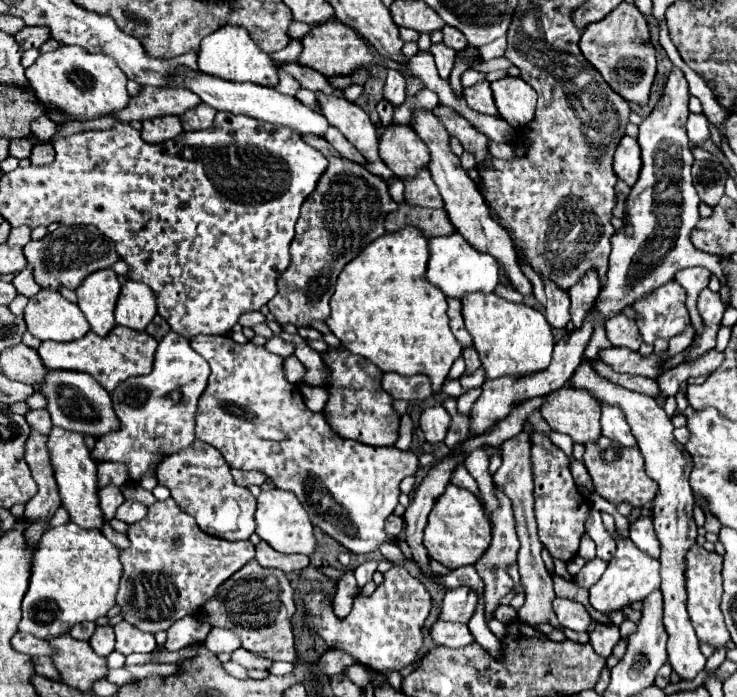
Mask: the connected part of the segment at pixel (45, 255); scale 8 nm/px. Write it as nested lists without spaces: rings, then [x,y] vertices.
[[[70,226],[58,228],[52,234],[46,234],[42,240],[30,240],[24,246],[24,256],[32,266],[34,280],[44,290],[58,292],[62,286],[76,290],[84,278],[102,268],[112,268],[120,258],[112,240],[108,240],[96,226]]]

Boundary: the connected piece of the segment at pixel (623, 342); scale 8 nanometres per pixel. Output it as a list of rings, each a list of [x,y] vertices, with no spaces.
[[[620,314],[606,322],[606,336],[612,342],[612,346],[626,346],[634,352],[642,344],[640,330],[636,328],[636,322],[632,318],[628,318],[626,314]]]

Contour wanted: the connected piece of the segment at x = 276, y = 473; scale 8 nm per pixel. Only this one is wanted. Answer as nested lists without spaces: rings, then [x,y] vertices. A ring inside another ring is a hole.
[[[194,336],[190,346],[206,358],[212,368],[208,386],[198,400],[196,416],[196,438],[212,444],[232,468],[260,470],[264,472],[276,488],[290,490],[298,496],[306,508],[312,524],[324,534],[340,542],[354,554],[368,554],[380,548],[380,544],[398,544],[396,536],[388,536],[386,519],[393,514],[398,505],[400,488],[398,484],[420,470],[418,456],[402,452],[394,446],[372,448],[350,438],[342,438],[330,428],[324,412],[312,412],[298,390],[296,384],[286,380],[284,358],[268,352],[264,346],[252,342],[236,344],[230,336]]]

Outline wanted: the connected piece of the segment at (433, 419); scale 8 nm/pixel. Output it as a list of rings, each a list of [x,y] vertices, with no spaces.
[[[434,406],[434,408],[426,408],[420,416],[420,426],[424,430],[424,436],[430,444],[436,444],[440,440],[444,440],[448,428],[450,428],[452,416],[448,414],[446,408],[442,406]]]

